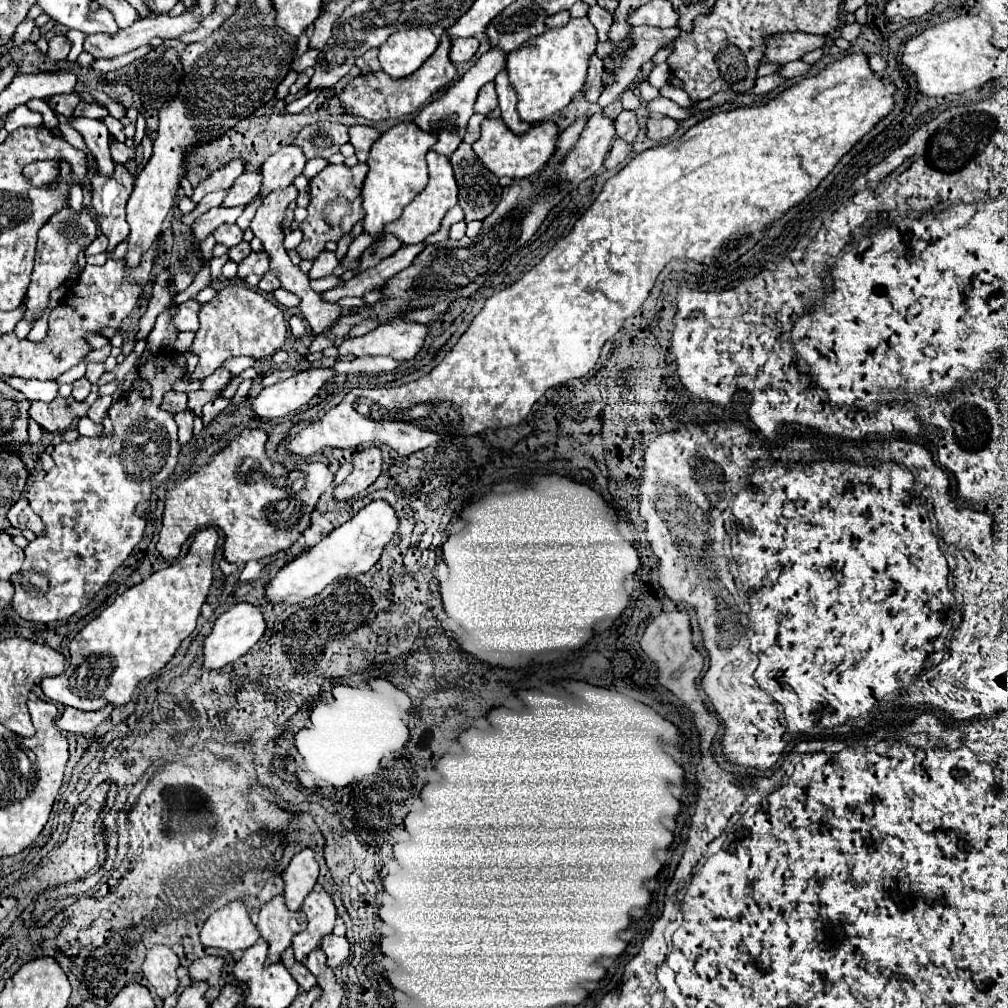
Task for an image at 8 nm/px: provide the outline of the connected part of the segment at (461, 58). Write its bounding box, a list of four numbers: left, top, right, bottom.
[449,38,479,64]

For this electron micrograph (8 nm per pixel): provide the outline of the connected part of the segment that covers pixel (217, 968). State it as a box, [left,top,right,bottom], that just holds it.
[189,956,223,1002]

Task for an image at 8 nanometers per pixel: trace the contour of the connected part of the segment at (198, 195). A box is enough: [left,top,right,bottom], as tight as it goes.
[193,160,245,202]

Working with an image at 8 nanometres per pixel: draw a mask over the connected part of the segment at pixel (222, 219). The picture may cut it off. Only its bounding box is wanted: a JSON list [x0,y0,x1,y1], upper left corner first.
[191,206,243,242]

